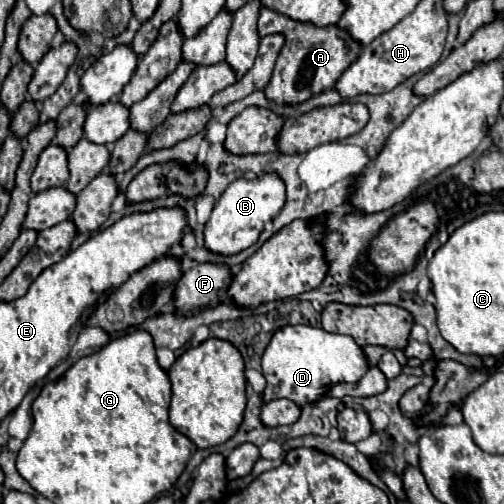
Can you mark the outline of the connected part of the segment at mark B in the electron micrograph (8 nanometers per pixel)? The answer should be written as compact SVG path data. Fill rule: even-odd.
M262 174L254 180L238 178L234 180L218 198L210 220L206 222L204 238L206 238L206 248L216 252L216 254L238 254L246 250L248 246L256 244L260 232L264 230L264 224L270 222L284 206L284 182L278 174Z

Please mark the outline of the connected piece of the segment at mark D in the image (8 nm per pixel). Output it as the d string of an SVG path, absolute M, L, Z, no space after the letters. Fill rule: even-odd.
M298 324L284 326L274 332L270 344L264 350L261 367L268 382L262 394L264 404L276 398L288 398L298 406L306 406L324 398L332 384L358 382L368 372L368 360L352 336L332 334L322 328Z

